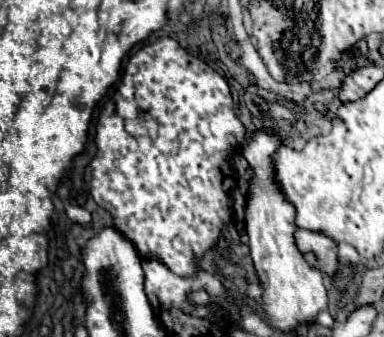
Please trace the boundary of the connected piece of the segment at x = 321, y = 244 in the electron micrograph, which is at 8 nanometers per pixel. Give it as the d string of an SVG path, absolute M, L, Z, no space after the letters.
M305 228L295 230L295 246L303 252L303 258L313 268L321 270L327 276L335 276L339 262L337 262L337 242L321 232L311 232Z

